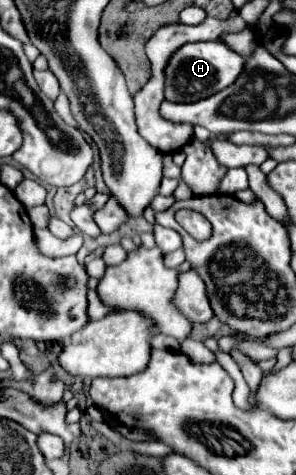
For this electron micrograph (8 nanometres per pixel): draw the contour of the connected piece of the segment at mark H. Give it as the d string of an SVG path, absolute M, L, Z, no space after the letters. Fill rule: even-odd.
M201 41L183 45L167 65L165 97L167 101L179 101L179 103L193 103L207 99L223 91L231 83L235 83L243 67L245 67L245 57L241 57L221 41Z

